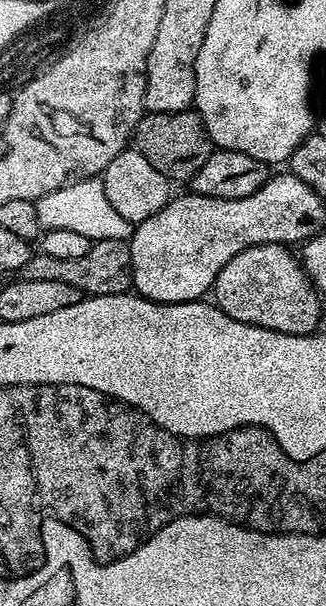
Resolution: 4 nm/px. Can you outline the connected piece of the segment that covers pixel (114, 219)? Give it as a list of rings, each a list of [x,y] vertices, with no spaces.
[[[100,177],[79,178],[68,182],[63,188],[55,188],[55,192],[47,192],[47,196],[36,199],[39,212],[39,224],[42,231],[64,228],[70,232],[79,232],[94,243],[103,240],[128,240],[132,238],[134,223],[123,220],[111,200],[107,200],[104,181]]]

